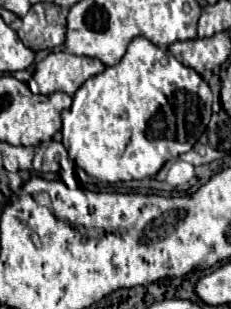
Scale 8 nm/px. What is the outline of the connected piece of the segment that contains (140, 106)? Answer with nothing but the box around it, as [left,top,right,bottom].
[62,38,211,182]

